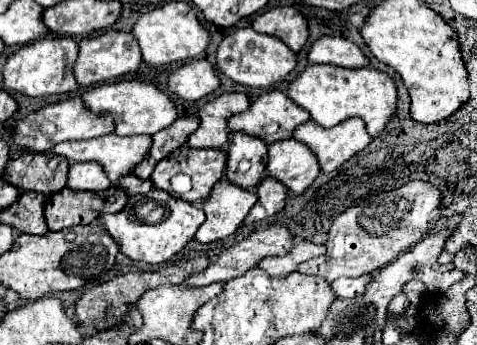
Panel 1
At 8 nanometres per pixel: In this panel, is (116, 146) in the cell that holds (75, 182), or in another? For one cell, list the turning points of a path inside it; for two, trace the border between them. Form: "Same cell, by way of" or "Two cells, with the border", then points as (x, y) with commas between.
Two cells, with the border (70, 164), (78, 162), (96, 161), (105, 168), (105, 171), (107, 172), (107, 175), (109, 176), (109, 179), (111, 180), (111, 183), (113, 185)

